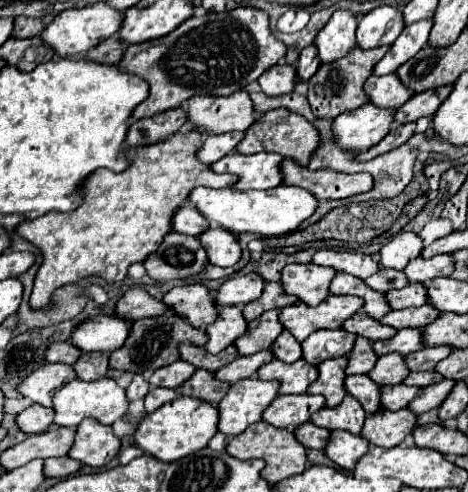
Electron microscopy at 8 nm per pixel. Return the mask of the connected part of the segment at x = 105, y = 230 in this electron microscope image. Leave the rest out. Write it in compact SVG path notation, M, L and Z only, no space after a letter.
M191 130L187 134L175 132L169 138L138 148L128 148L124 154L131 160L131 166L125 172L111 172L111 170L97 170L93 176L87 178L83 186L83 206L79 206L73 212L49 212L41 218L21 222L17 226L17 232L33 242L43 252L43 264L35 276L35 286L31 294L31 306L33 308L45 308L51 302L51 294L71 282L77 282L87 276L101 276L109 284L121 282L127 276L127 268L135 262L145 262L147 256L151 256L159 244L163 242L163 236L169 234L171 220L181 208L183 202L187 202L189 194L197 186L207 188L227 188L237 182L237 176L233 174L217 174L211 170L209 164L203 164L197 158L197 150L201 148L203 138L199 130Z

